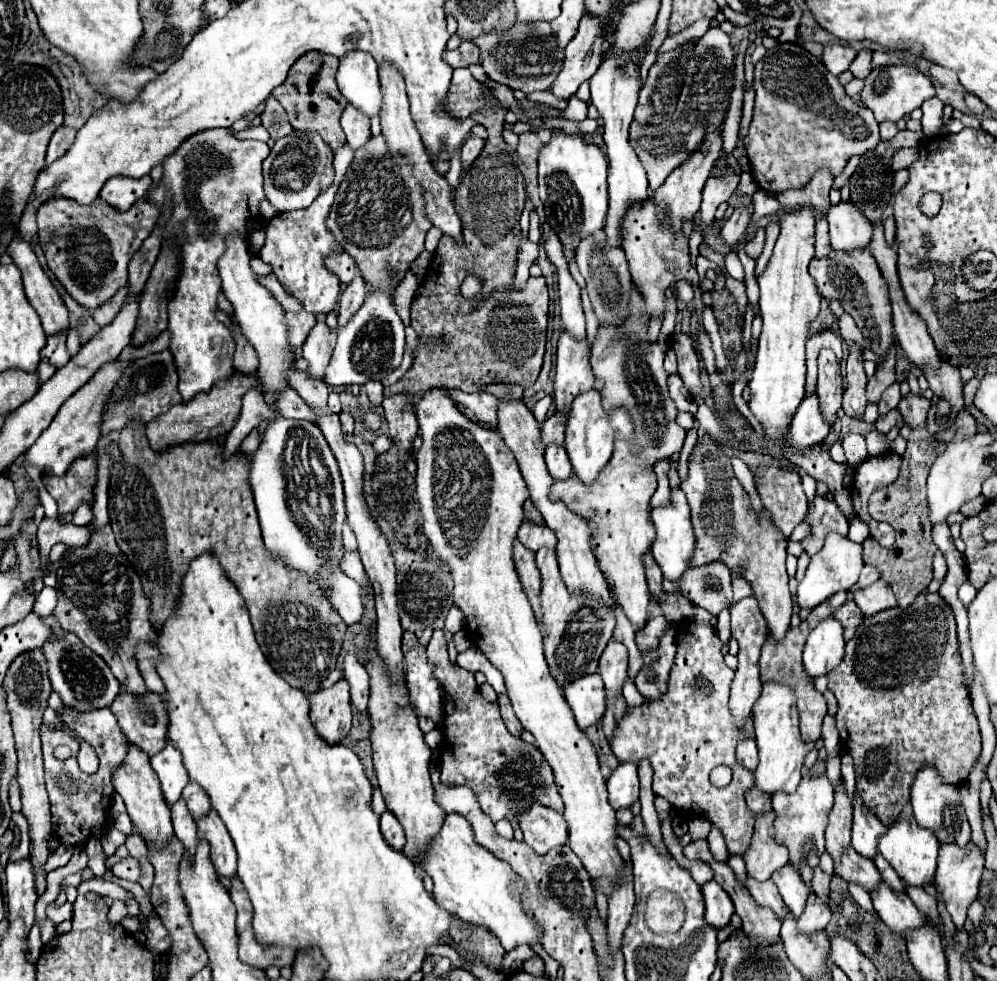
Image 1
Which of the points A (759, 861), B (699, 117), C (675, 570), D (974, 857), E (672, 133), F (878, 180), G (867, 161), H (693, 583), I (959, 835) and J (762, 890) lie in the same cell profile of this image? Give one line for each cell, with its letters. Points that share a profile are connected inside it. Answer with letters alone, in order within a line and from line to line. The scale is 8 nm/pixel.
A
B E
C
D
F G
H
I
J

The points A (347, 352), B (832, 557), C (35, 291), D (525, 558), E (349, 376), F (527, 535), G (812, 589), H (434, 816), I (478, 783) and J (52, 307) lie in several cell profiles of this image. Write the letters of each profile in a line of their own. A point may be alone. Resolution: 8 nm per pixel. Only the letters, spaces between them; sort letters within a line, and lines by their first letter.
A E
B G
C J
D
F
H
I

